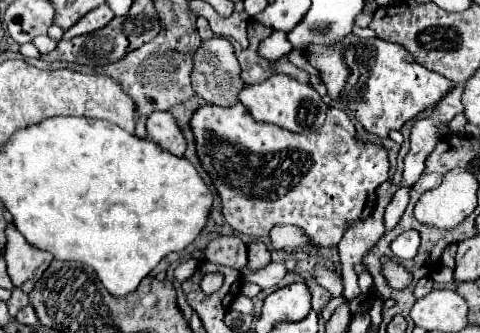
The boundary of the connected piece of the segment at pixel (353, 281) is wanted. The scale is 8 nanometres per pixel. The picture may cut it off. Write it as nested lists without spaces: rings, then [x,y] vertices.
[[[381,184],[379,186],[379,200],[375,212],[361,222],[355,222],[339,242],[339,256],[341,256],[342,278],[343,278],[343,296],[346,300],[353,300],[361,294],[358,286],[358,275],[354,270],[355,264],[361,264],[361,258],[369,254],[369,250],[377,244],[377,238],[385,232],[383,228],[383,212],[385,206],[389,204],[391,196],[395,194],[399,186],[389,186]]]

